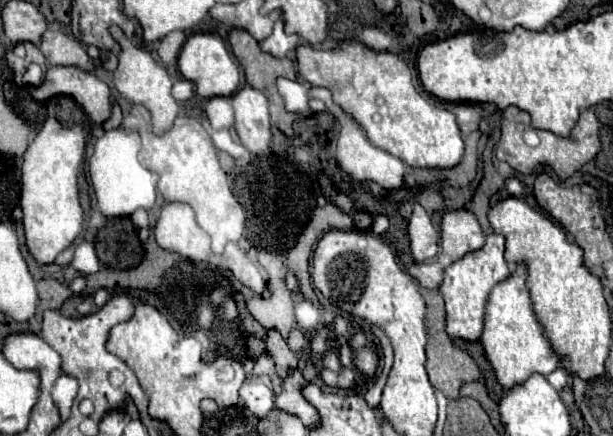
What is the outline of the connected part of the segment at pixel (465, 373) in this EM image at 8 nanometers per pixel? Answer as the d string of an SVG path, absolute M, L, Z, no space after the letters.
M423 292L425 294L425 302L427 302L427 312L425 312L425 328L427 328L427 346L425 346L425 354L427 354L427 374L429 380L433 384L433 388L441 390L447 398L457 398L459 396L459 388L463 382L473 382L481 376L475 360L461 348L455 348L453 342L449 340L447 332L445 332L445 308L443 308L443 298L439 294L439 304L433 292Z

